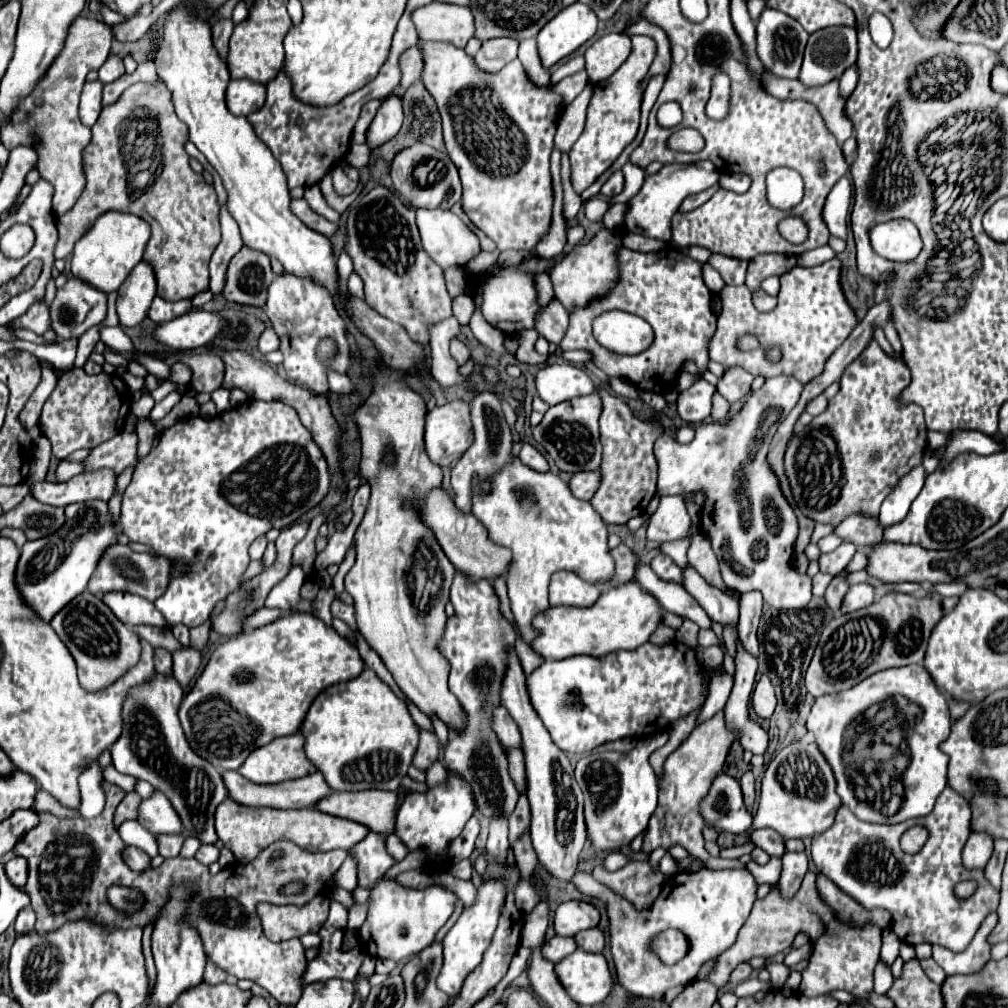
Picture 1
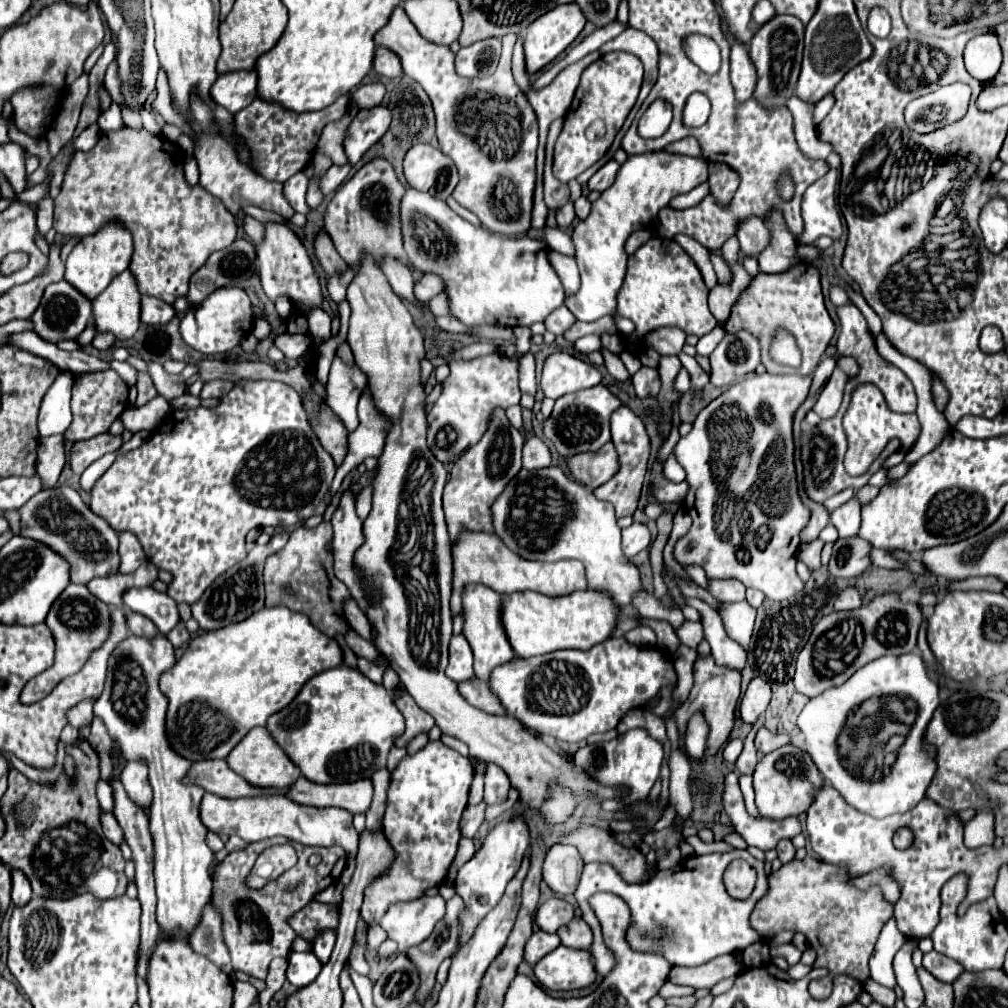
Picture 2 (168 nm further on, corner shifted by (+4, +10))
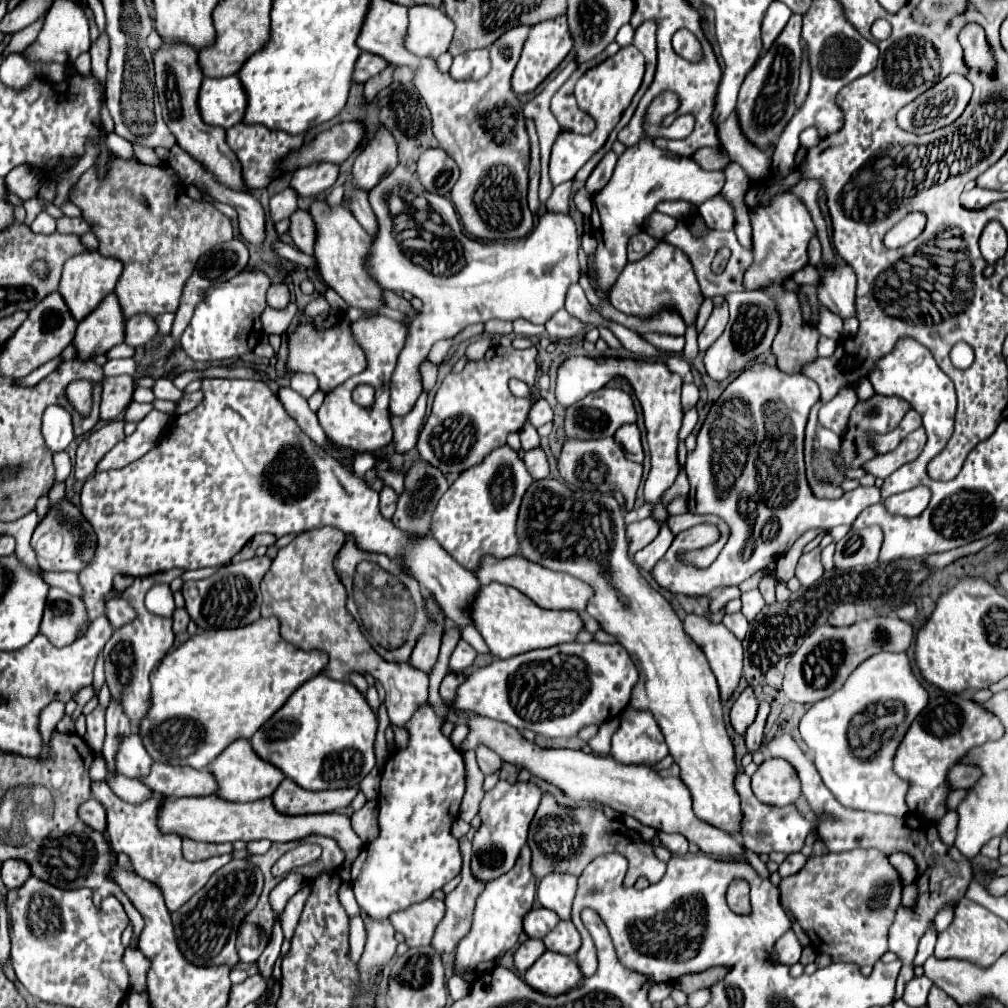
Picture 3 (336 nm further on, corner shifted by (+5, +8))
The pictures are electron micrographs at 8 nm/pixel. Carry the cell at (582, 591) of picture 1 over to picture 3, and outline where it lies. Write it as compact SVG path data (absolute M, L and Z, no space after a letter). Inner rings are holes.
M486 556L482 560L482 568L478 568L476 576L480 578L480 584L500 582L500 584L512 586L516 590L522 590L522 594L526 594L534 604L538 604L546 610L574 610L574 612L582 614L586 610L588 600L594 596L592 588L586 582L582 582L570 574L564 574L564 572L548 570L548 568L544 568L536 562L530 562L522 556L510 556L504 560L496 560L492 556Z

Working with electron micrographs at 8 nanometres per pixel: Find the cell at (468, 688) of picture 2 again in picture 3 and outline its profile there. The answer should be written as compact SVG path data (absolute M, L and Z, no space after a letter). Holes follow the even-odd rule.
M446 674L444 676L444 680L442 680L442 684L440 684L440 696L442 696L442 700L452 700L454 696L456 696L456 688L464 682L464 674Z

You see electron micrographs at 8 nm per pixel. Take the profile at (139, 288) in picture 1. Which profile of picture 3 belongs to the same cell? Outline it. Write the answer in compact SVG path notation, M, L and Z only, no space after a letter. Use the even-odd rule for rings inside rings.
M106 296L102 306L98 306L82 324L78 324L74 334L76 358L86 362L98 354L106 354L110 348L124 340L124 314L118 306L116 296Z

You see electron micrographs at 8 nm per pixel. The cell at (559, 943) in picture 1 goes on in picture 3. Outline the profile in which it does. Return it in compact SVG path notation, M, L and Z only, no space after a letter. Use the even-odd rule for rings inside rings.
M530 938L530 940L526 940L524 944L520 944L518 946L518 950L514 952L514 968L520 972L520 974L524 974L528 968L530 968L530 964L534 964L542 954L544 954L544 944L542 944L542 940L534 940L534 938Z

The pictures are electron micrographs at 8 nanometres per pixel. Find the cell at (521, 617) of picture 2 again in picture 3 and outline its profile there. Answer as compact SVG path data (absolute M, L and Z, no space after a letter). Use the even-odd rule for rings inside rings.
M502 584L480 586L478 596L474 596L470 602L470 622L482 634L492 656L496 658L510 658L518 656L520 652L574 642L582 630L582 618L576 612L544 610L540 606L534 606L534 602L522 592Z

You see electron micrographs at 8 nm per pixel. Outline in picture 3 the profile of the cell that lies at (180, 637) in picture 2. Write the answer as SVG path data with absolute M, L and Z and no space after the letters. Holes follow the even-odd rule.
M176 608L172 618L174 618L174 632L176 632L176 634L178 634L178 632L184 632L186 626L188 626L188 622L190 622L190 616L188 616L186 608Z

